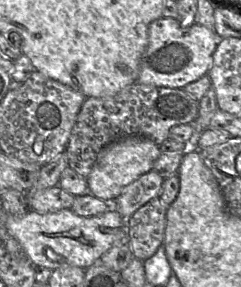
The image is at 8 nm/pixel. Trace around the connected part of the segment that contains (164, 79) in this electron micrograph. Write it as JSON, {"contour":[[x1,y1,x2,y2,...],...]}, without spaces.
{"contour":[[161,17,153,21,149,26,148,45,140,59,136,82,158,87,183,88,208,74,220,39,223,38,196,22,183,27,174,18]]}

